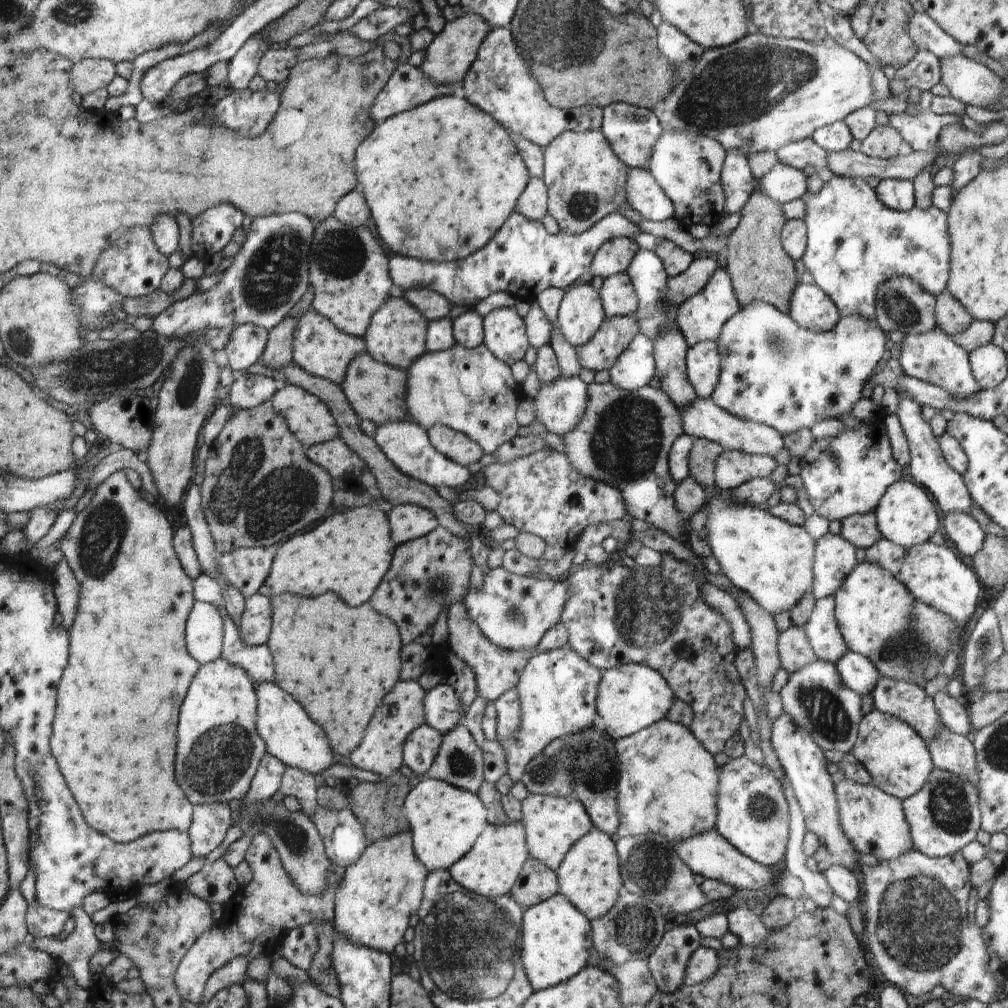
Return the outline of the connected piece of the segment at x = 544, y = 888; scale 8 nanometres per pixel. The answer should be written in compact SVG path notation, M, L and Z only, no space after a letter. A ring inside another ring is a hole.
M528 859L523 864L523 870L518 882L511 888L510 896L516 899L524 908L534 907L551 896L558 894L558 874L543 861Z

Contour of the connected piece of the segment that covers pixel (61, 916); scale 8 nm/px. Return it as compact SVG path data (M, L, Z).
M36 894L35 903L29 905L27 921L31 929L30 935L40 938L60 936L66 930L66 922L70 920L69 912L62 912L42 904Z

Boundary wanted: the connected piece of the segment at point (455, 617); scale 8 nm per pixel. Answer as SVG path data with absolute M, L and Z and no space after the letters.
M451 601L445 623L449 636L448 648L472 668L477 680L477 694L487 698L488 702L494 702L506 689L511 689L518 684L528 659L535 654L526 649L505 649L491 643L490 639L482 634L479 626L471 619L466 605L462 601Z

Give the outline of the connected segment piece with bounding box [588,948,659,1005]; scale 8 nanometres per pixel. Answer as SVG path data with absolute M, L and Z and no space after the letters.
M593 948L588 965L596 965L611 972L617 979L624 980L624 1000L628 1000L628 1004L646 1004L654 998L650 992L659 991L652 980L652 972L647 961L631 960L622 967L617 967Z

